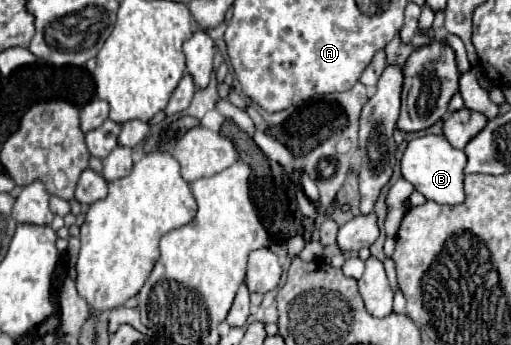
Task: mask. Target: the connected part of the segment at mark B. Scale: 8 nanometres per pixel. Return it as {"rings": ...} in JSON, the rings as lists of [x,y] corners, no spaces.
{"rings":[[[422,135],[408,143],[402,157],[402,177],[410,181],[428,201],[442,205],[458,205],[464,201],[464,167],[466,153],[454,149],[442,135]]]}

